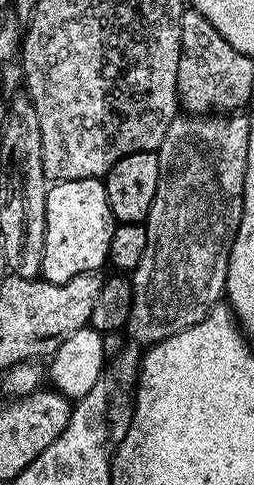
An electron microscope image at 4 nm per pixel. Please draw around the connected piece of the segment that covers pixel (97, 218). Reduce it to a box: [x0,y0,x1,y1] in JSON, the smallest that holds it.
[42,177,117,283]

